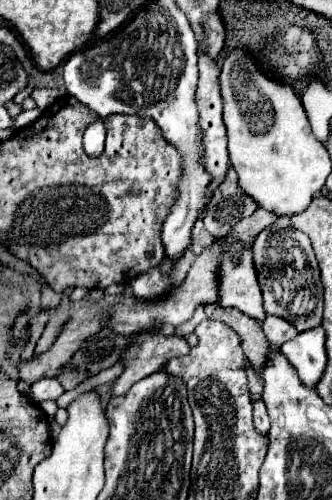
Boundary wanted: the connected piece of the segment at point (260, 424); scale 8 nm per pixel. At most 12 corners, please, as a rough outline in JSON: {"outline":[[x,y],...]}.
{"outline":[[262,398],[254,400],[254,426],[268,434],[268,410]]}

